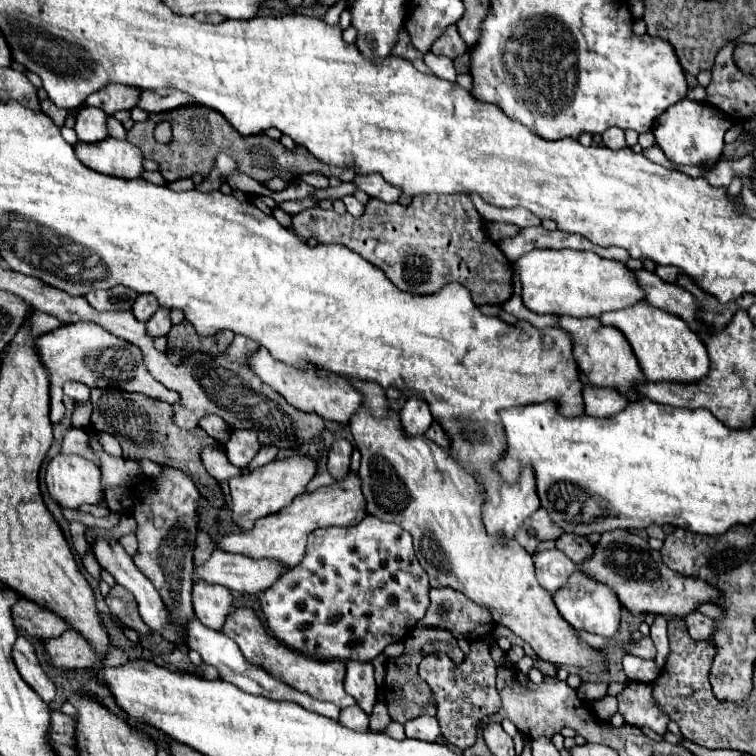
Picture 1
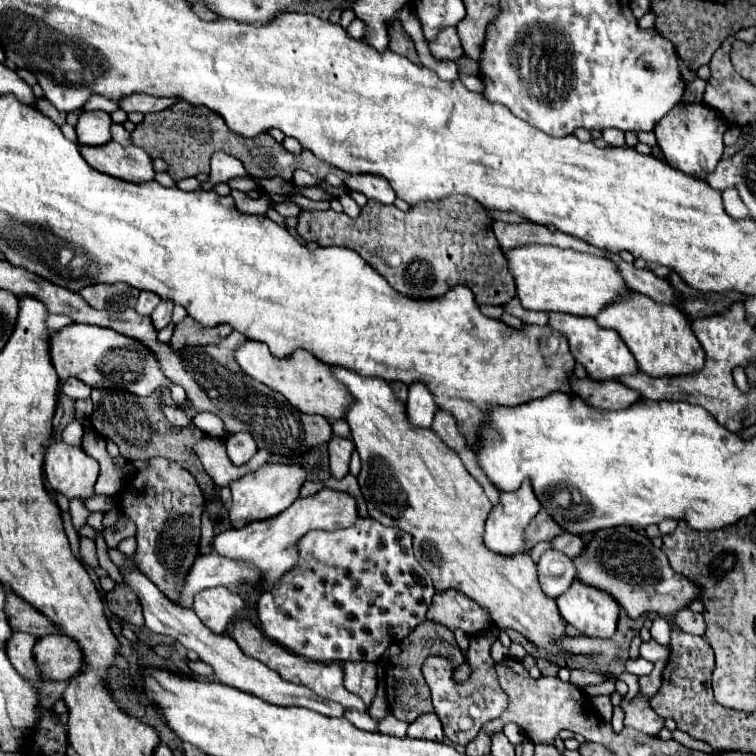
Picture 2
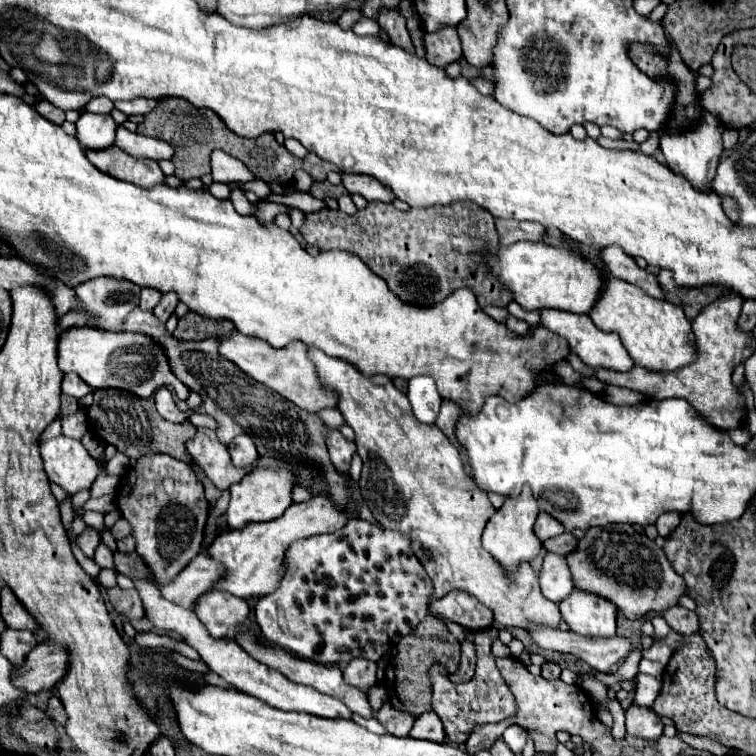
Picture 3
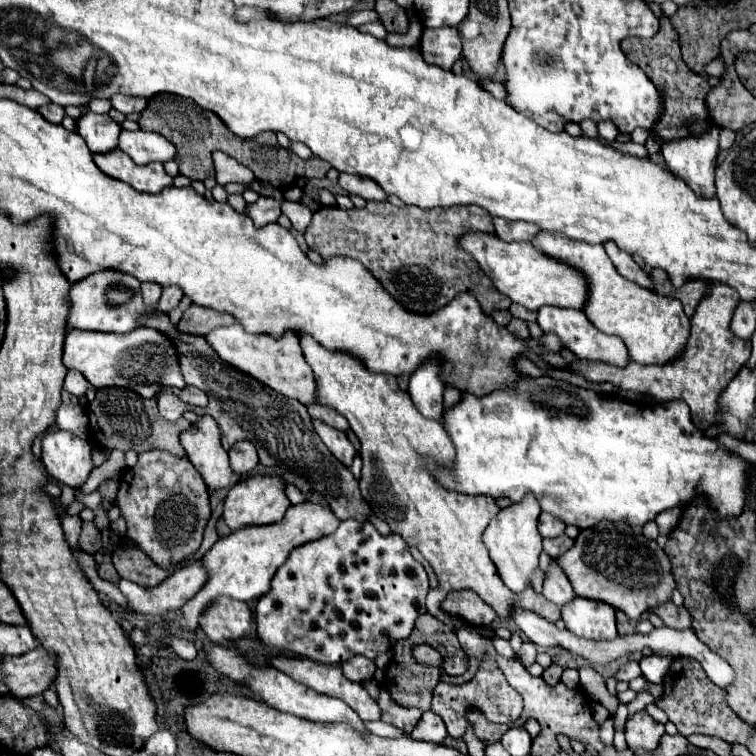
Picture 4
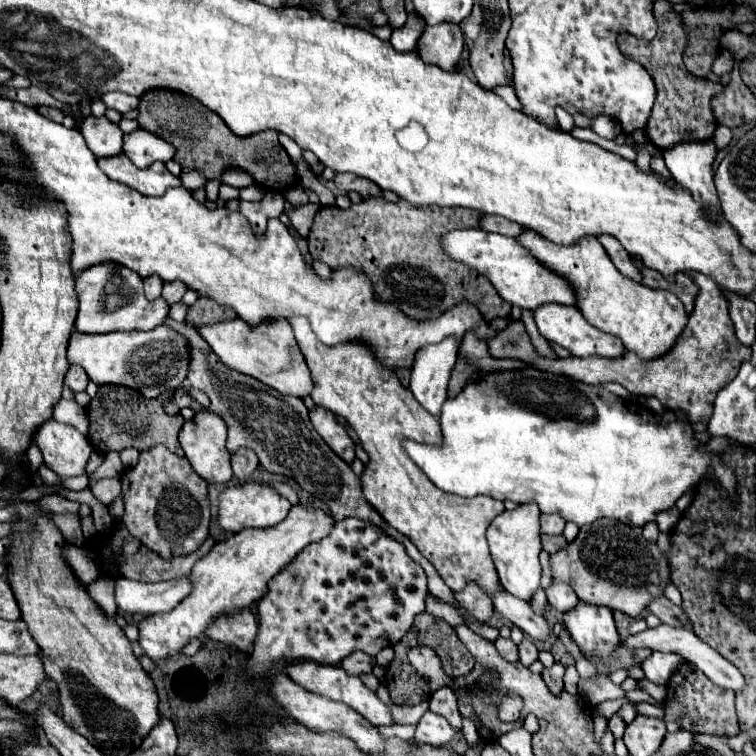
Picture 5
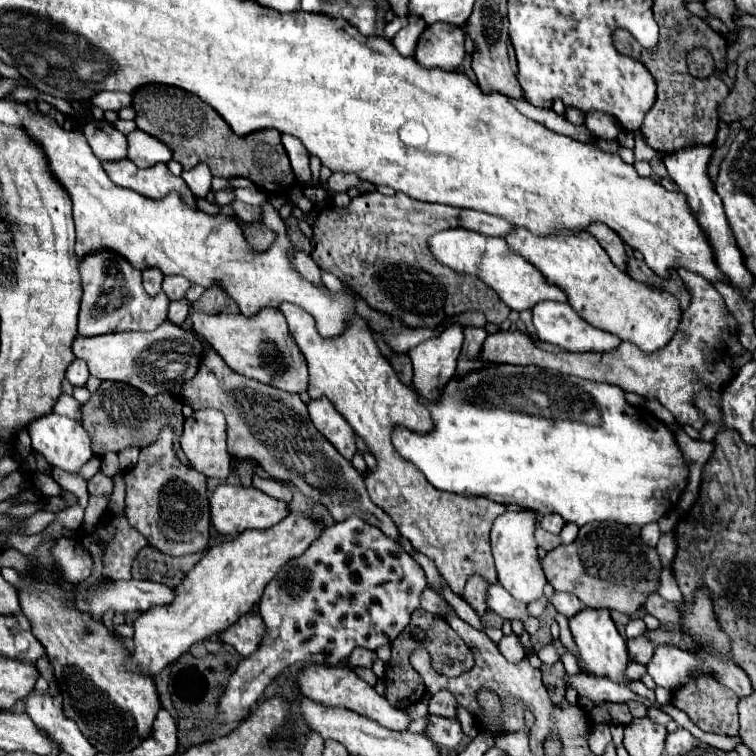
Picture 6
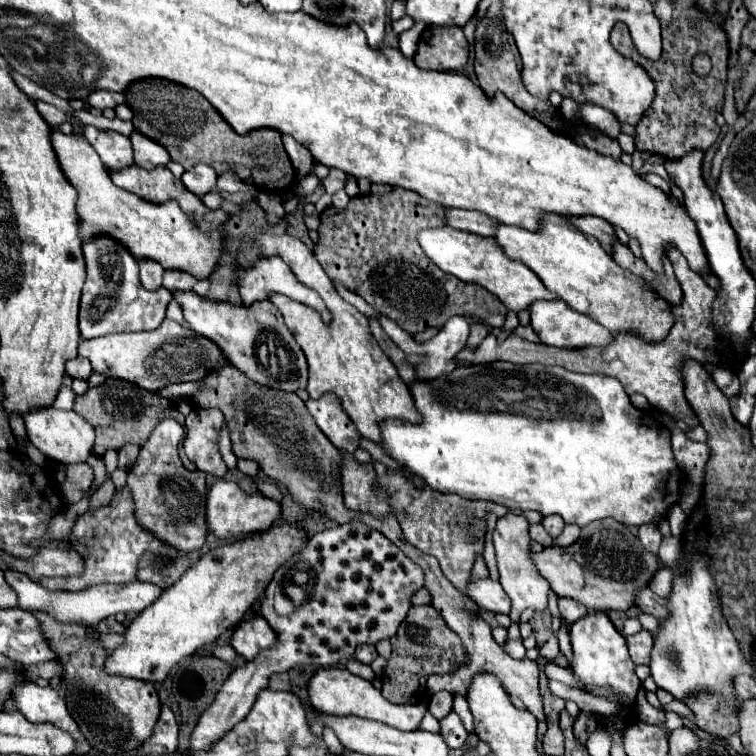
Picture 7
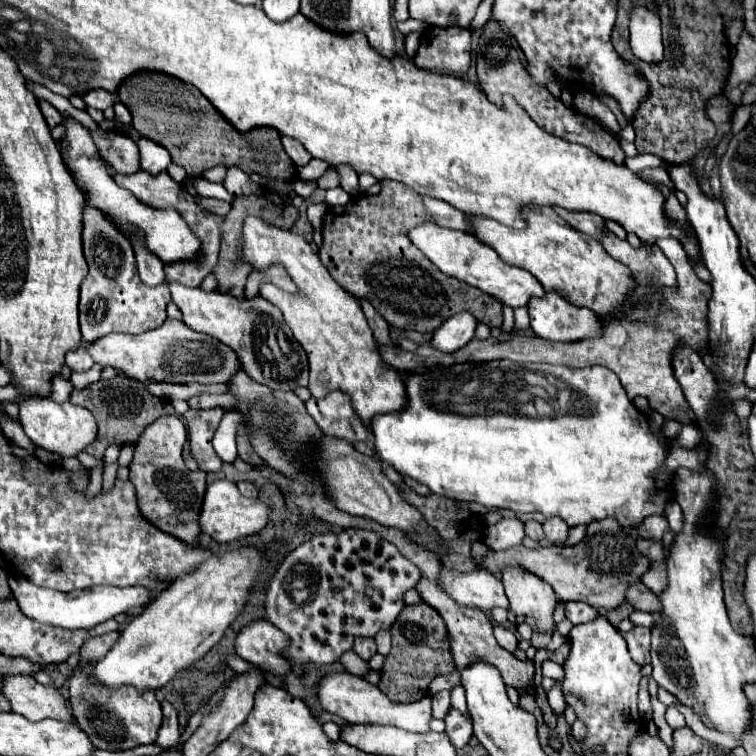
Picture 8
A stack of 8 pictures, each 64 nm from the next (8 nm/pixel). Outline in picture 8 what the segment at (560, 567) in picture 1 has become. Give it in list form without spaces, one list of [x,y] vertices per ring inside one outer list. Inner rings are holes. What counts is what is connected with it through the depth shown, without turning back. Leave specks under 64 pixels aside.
[[[566,602],[566,618],[572,624],[586,624],[586,622],[596,620],[596,616],[598,612],[584,602]]]

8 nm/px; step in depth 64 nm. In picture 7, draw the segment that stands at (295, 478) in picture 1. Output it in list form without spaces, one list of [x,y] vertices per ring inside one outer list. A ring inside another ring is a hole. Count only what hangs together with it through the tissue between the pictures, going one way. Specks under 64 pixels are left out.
[[[224,478],[216,480],[206,496],[206,526],[216,538],[222,540],[264,532],[278,518],[278,514],[280,514],[280,504],[276,500],[270,500],[262,494],[246,494],[238,488],[236,482]]]

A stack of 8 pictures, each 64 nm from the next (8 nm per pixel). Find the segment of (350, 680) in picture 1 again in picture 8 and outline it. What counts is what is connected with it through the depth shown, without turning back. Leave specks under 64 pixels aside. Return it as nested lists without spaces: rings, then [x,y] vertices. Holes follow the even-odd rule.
[[[356,638],[354,650],[360,658],[370,660],[376,654],[376,642],[374,642],[374,638]]]

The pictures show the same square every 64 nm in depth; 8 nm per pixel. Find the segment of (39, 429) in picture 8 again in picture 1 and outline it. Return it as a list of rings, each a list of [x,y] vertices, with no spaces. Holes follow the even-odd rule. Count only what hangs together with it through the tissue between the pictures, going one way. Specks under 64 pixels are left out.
[[[58,452],[46,468],[50,496],[66,508],[96,504],[102,498],[100,468],[86,458]]]

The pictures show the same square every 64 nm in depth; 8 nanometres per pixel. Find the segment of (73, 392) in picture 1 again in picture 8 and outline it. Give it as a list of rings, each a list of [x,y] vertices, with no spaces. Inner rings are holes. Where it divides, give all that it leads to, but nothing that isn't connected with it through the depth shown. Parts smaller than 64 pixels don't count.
[[[80,342],[80,346],[78,346],[76,350],[70,350],[70,352],[66,354],[66,364],[68,364],[74,372],[84,372],[84,370],[92,368],[94,360],[92,360],[92,356],[88,354],[84,342]]]

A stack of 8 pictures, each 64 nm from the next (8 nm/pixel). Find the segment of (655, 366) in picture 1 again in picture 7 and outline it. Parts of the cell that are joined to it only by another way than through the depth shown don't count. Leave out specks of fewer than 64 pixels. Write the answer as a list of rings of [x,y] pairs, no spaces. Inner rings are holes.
[[[548,212],[534,232],[500,224],[496,226],[494,238],[510,260],[526,264],[550,292],[558,294],[570,308],[592,316],[612,334],[632,330],[652,342],[658,342],[668,334],[672,326],[670,304],[656,298],[644,280],[620,268],[596,238],[574,230],[566,218]]]

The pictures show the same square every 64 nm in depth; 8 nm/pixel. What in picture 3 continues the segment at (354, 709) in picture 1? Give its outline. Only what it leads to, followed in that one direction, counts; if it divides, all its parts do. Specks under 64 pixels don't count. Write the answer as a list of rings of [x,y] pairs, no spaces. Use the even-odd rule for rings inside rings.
[[[354,714],[352,720],[354,720],[356,724],[360,724],[360,726],[364,726],[366,730],[374,732],[374,734],[386,734],[386,728],[384,728],[376,718],[360,718],[358,714]]]

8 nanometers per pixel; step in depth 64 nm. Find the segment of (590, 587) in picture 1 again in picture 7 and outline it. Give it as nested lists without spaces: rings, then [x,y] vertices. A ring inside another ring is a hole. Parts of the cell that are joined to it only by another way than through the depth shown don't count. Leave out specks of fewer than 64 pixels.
[[[588,612],[586,618],[580,622],[574,622],[570,626],[570,642],[572,646],[572,662],[570,670],[574,672],[576,680],[584,686],[584,690],[592,696],[604,696],[620,706],[618,714],[598,714],[598,728],[606,730],[612,738],[612,744],[624,740],[624,730],[628,724],[636,720],[636,714],[632,710],[632,704],[636,702],[636,692],[640,688],[640,680],[634,672],[636,664],[628,656],[626,638],[614,628],[614,624],[608,620],[604,612]]]

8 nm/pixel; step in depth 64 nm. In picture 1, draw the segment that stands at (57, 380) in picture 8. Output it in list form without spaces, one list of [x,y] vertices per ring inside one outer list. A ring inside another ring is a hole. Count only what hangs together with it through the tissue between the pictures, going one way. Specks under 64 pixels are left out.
[[[70,426],[68,432],[64,434],[64,442],[62,442],[62,452],[64,454],[80,454],[92,462],[98,464],[98,458],[92,454],[90,446],[88,446],[88,436],[82,428],[78,426]]]

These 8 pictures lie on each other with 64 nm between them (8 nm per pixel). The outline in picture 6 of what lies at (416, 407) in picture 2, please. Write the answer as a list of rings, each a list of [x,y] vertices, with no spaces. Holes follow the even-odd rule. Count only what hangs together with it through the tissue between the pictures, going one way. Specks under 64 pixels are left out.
[[[452,322],[440,336],[424,340],[408,350],[414,364],[414,390],[424,398],[438,398],[440,386],[456,372],[456,360],[464,344],[464,326]]]

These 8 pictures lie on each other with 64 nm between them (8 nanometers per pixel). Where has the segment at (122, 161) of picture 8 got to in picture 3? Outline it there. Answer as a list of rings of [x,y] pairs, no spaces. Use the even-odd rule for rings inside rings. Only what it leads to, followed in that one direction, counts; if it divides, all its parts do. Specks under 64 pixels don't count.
[[[82,112],[80,120],[76,122],[76,128],[78,140],[88,150],[104,150],[116,140],[116,122],[110,114]]]

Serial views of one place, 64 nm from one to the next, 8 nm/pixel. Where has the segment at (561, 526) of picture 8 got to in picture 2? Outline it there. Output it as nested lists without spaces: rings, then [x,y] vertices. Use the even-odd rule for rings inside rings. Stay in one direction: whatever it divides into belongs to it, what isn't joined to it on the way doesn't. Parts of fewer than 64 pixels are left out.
[[[540,510],[536,514],[536,518],[530,522],[530,526],[526,528],[526,544],[528,548],[532,548],[534,544],[542,542],[542,540],[552,540],[562,532],[562,528],[548,516],[546,510]]]

